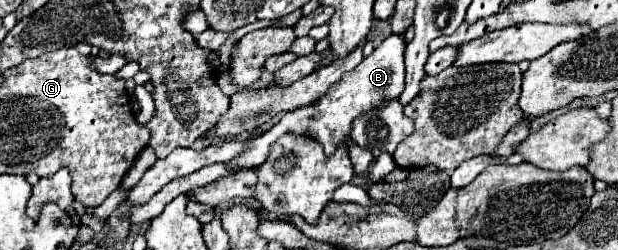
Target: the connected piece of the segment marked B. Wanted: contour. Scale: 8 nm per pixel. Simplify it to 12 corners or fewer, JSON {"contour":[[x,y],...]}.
{"contour":[[392,33],[326,95],[286,113],[230,167],[258,167],[284,133],[328,155],[354,117],[404,91],[404,35]]}

